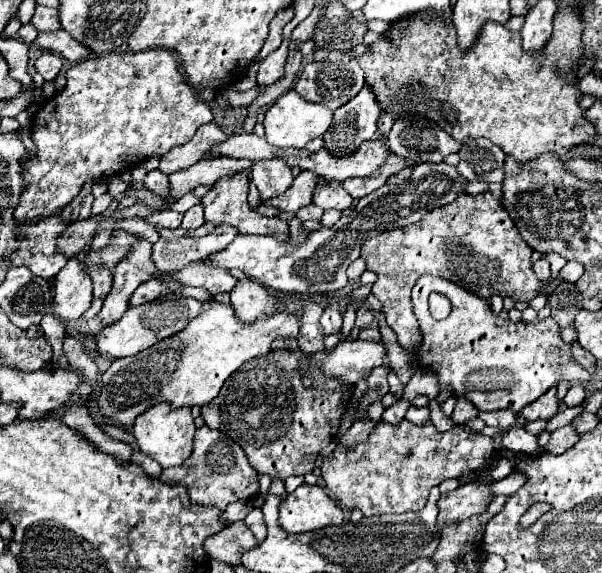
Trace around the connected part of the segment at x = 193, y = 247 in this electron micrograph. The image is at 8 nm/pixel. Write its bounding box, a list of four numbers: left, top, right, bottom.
[153,224,239,272]

